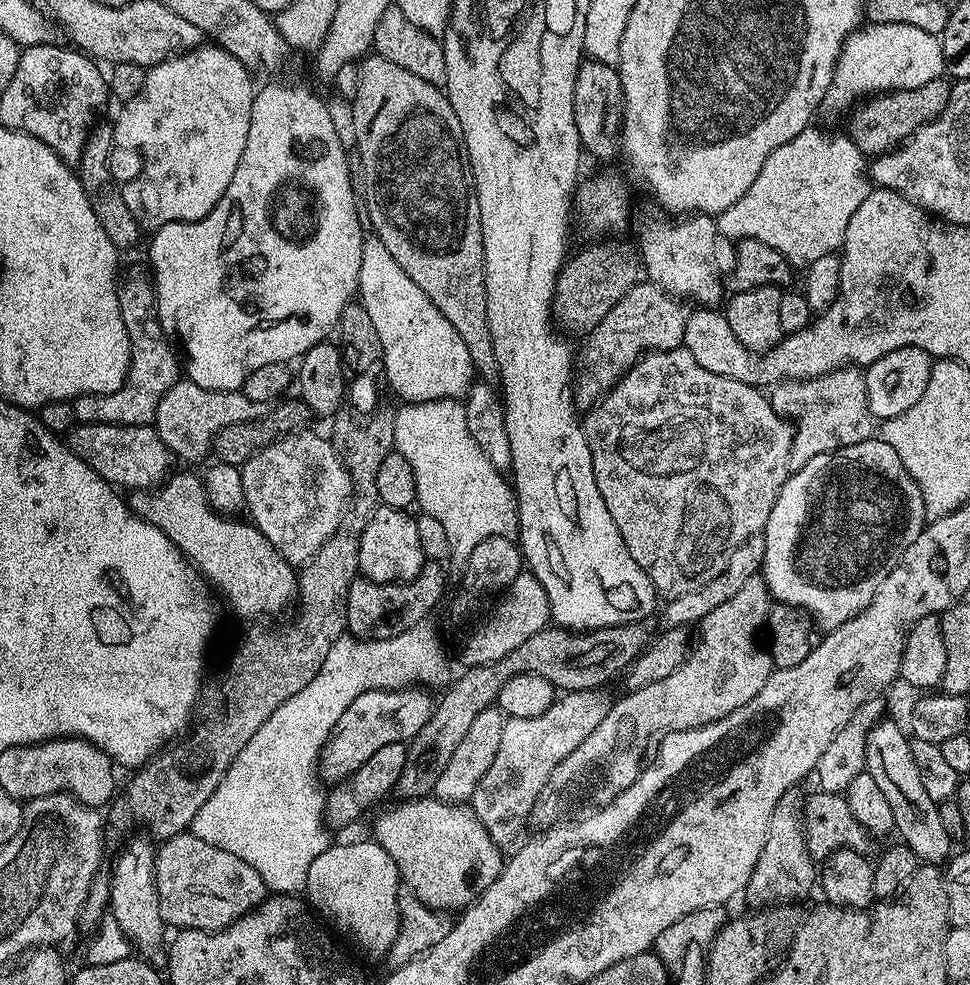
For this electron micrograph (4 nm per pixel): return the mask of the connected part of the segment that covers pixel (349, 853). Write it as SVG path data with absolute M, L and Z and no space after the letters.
M360 840L357 844L333 843L322 854L318 854L318 858L310 862L306 896L317 913L328 912L338 931L345 932L362 951L380 958L390 951L400 928L399 900L402 895L402 881L394 858L386 854L381 844L368 840Z

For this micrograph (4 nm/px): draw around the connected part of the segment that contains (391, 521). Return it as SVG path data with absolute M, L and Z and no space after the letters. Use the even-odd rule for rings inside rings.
M377 507L360 535L359 575L379 584L403 584L412 580L424 568L426 557L422 542L418 542L418 526L407 511L399 508Z

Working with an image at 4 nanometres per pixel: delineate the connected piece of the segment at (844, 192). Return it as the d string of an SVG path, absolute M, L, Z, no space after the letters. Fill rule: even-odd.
M816 126L802 130L802 134L790 138L790 142L772 151L770 158L766 158L766 166L758 170L758 178L750 182L750 190L746 190L746 194L742 194L734 206L715 217L716 229L721 237L733 242L766 242L766 246L774 246L774 250L778 250L778 254L782 254L793 266L807 266L823 255L839 253L844 247L846 226L850 226L854 210L862 206L870 191L870 176L863 155L861 145L847 134L827 136L819 132Z

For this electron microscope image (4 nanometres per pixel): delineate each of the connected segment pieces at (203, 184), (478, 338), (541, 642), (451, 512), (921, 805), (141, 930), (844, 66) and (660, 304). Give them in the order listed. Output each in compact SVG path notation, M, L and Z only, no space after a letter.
M201 46L192 49L191 52L183 53L179 56L171 56L169 60L163 60L160 64L154 64L147 69L148 77L142 86L142 90L134 98L123 101L120 117L114 120L114 140L120 144L140 144L140 152L144 155L144 165L140 168L136 180L123 185L126 206L130 206L130 214L141 226L148 230L155 230L167 224L188 224L191 220L201 220L214 210L216 203L226 194L226 186L230 186L230 178L234 178L234 170L238 170L238 162L242 158L242 150L248 141L248 131L250 130L250 114L252 113L252 88L253 73L238 58L234 58L219 46Z
M368 54L359 61L356 87L354 89L356 101L352 104L352 128L356 131L356 152L360 155L360 168L364 171L364 192L362 188L362 208L366 213L366 220L372 223L375 239L381 240L390 250L394 262L406 270L406 274L422 291L438 306L440 313L446 317L468 347L472 359L473 369L478 373L481 381L493 386L499 385L500 367L498 358L494 354L492 335L488 325L488 311L486 310L486 290L484 289L484 247L482 246L482 222L478 210L478 194L474 174L470 166L470 158L466 150L466 142L462 134L462 126L458 122L458 114L454 114L454 106L441 89L435 88L430 82L422 82L410 70L402 70L402 66L394 66L394 62L386 62L386 58L375 54Z
M637 622L634 624L619 624L609 628L595 628L593 632L573 632L567 628L549 626L543 628L538 634L534 634L534 638L526 638L526 642L522 642L522 646L510 650L510 654L506 654L506 658L498 658L498 662L474 664L465 667L463 669L465 672L445 690L444 697L441 700L439 697L430 722L426 722L426 726L422 726L420 733L410 741L412 757L408 759L406 768L402 770L402 776L398 778L394 789L395 795L398 794L397 797L406 800L418 800L427 797L435 789L436 779L440 776L440 768L434 761L427 760L426 757L420 755L423 752L437 752L440 755L438 760L441 765L450 762L450 757L454 754L455 748L458 747L458 742L462 742L462 737L466 735L466 730L470 730L474 718L478 718L478 714L482 714L482 710L493 707L499 701L502 686L506 686L506 682L510 682L510 678L514 678L523 672L529 672L546 678L552 683L553 688L564 692L582 692L597 689L598 684L604 683L620 670L622 672L627 669L636 657L648 647L650 635L648 636L648 632L644 627L643 623Z
M459 399L431 400L421 404L404 402L399 406L401 408L394 412L395 451L401 452L414 470L419 511L431 514L438 518L438 522L442 522L452 547L450 564L456 570L463 569L470 554L474 554L474 546L478 546L478 542L486 542L486 538L491 536L512 536L517 531L516 493L513 485L506 479L505 473L490 466L490 460L486 458L482 446L474 442L466 426L464 405Z
M889 718L881 719L868 732L866 744L866 771L874 782L886 794L886 802L890 802L890 811L894 813L895 831L900 832L899 839L914 850L917 861L927 862L932 866L940 866L953 855L954 841L946 829L942 827L942 818L938 814L940 806L935 804L926 794L922 786L922 777L918 775L918 766L914 766L912 740L909 733L904 732Z
M132 840L120 852L116 865L110 871L110 914L118 922L122 934L130 941L131 947L136 948L141 957L153 958L165 951L166 925L160 913L160 899L156 889L156 875L153 874L156 861L156 848L153 841Z
M868 22L857 27L856 31L849 32L844 39L832 81L824 95L823 107L840 112L850 107L859 96L868 98L896 89L910 90L925 85L931 79L943 77L945 72L944 46L937 33L918 30L918 26L909 24Z
M638 282L598 322L598 326L587 333L584 349L579 349L572 378L572 398L581 409L591 409L605 392L620 383L625 376L649 352L669 352L683 345L689 309L683 308L672 293L664 291L658 284Z

